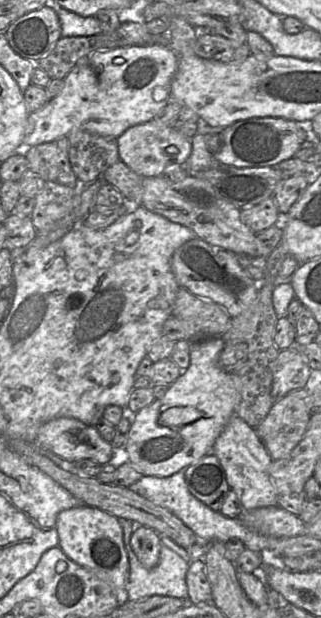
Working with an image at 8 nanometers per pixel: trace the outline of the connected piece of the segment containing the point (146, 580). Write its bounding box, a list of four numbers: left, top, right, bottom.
[125,543,189,600]

